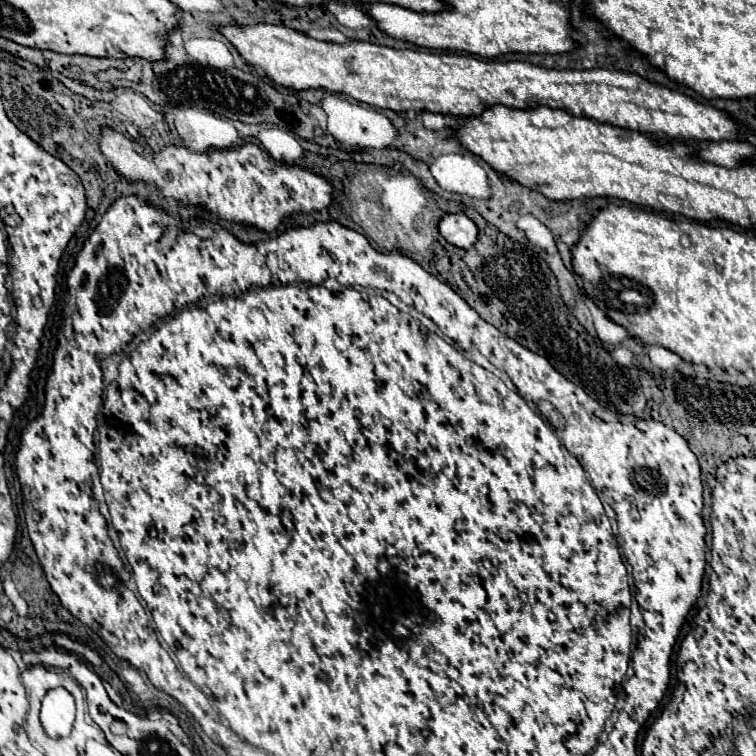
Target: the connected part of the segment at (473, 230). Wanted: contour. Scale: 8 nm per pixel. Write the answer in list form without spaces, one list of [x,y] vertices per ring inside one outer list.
[[[465,213],[445,215],[439,223],[439,231],[449,243],[453,243],[461,249],[469,249],[471,245],[475,245],[477,235],[479,235],[477,225]]]

